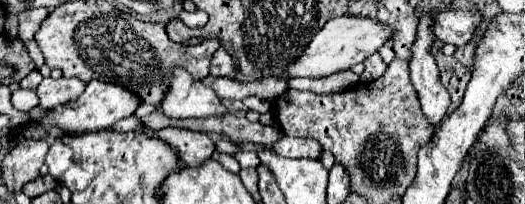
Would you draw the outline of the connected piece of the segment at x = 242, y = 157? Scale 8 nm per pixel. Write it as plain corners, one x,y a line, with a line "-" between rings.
239,151
234,157
241,164
241,168
258,167
260,165
260,159
256,152
242,152

